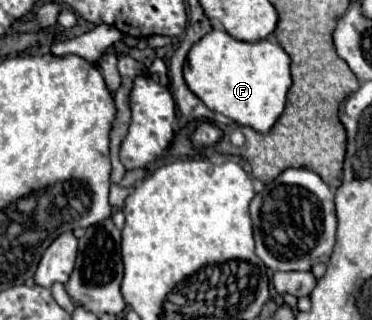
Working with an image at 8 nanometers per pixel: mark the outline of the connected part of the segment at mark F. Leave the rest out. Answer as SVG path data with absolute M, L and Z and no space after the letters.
M213 30L189 50L183 76L191 92L213 112L259 132L269 132L285 110L291 88L289 64L291 58L275 40L267 38L251 44L235 40L225 30Z

